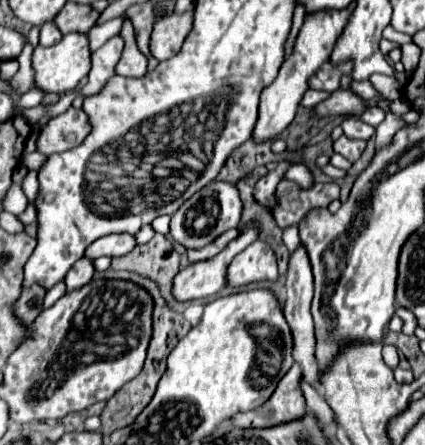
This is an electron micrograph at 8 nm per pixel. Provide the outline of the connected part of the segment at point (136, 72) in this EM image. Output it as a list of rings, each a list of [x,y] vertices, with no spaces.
[[[124,20],[124,26],[122,26],[122,36],[124,36],[124,42],[126,42],[126,48],[124,48],[124,54],[122,54],[122,60],[118,62],[116,66],[116,74],[120,76],[144,76],[146,74],[146,56],[138,50],[136,46],[136,40],[134,40],[134,28],[132,28],[132,22],[130,20]]]

